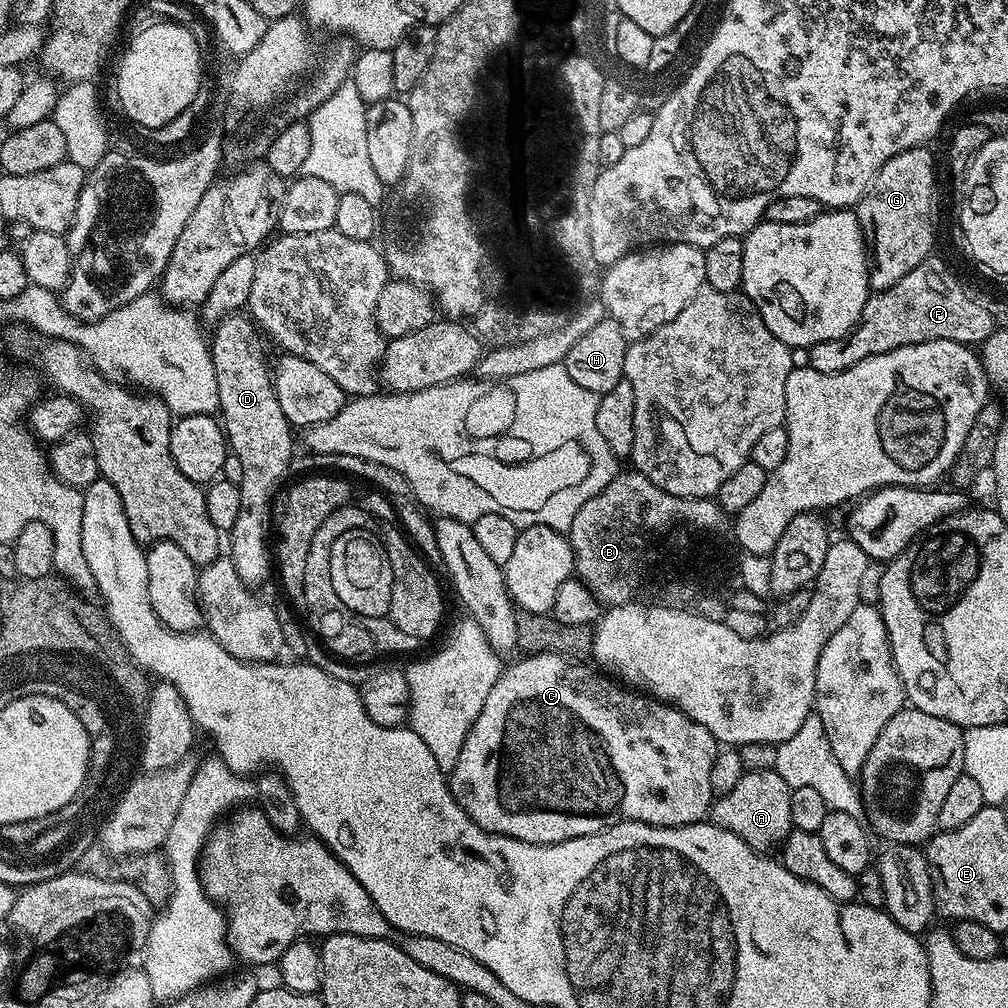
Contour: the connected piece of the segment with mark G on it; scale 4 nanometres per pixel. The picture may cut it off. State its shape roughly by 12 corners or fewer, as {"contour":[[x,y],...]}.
{"contour":[[894,154],[859,204],[875,291],[933,255],[936,160]]}

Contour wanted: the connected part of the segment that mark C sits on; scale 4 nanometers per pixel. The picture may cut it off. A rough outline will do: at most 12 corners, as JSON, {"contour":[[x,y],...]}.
{"contour":[[553,652],[501,671],[450,773],[477,826],[681,828],[718,742]]}

